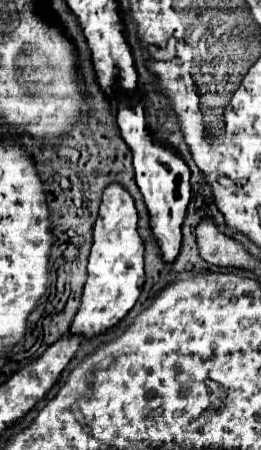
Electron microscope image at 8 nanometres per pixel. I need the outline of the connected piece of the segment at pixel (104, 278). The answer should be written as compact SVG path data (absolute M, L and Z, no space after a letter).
M108 184L98 220L94 224L94 244L88 258L88 280L82 294L80 310L70 326L72 334L84 334L88 338L118 324L128 310L136 304L144 284L144 242L138 234L138 214L130 192L124 186Z

